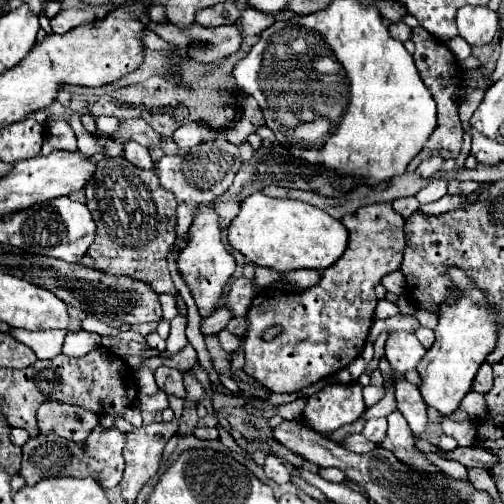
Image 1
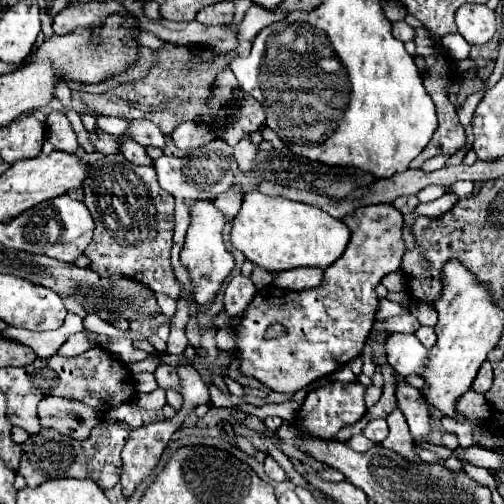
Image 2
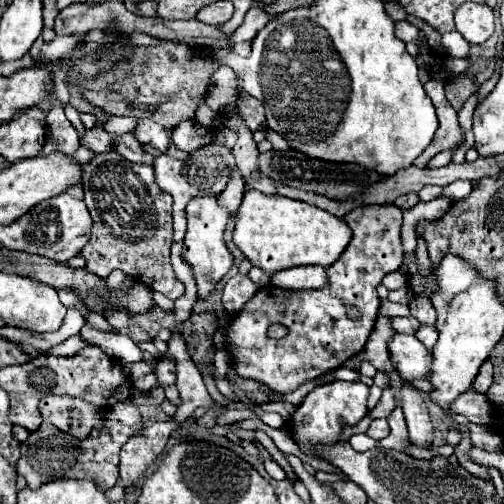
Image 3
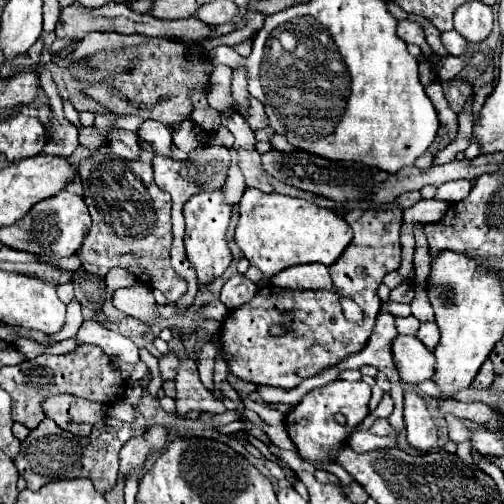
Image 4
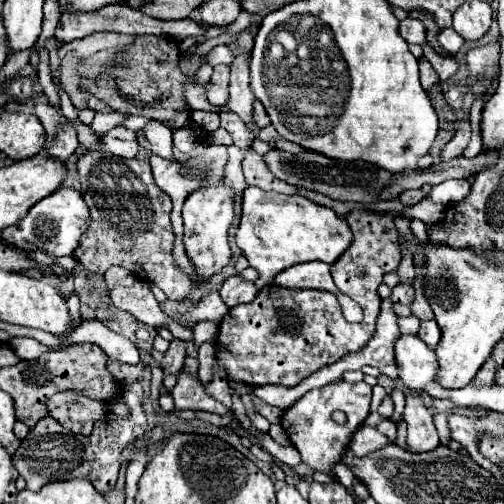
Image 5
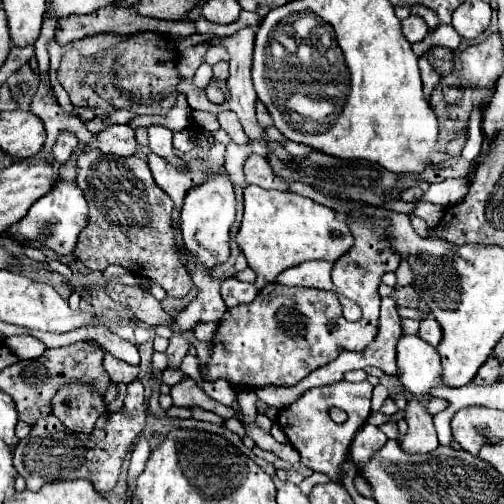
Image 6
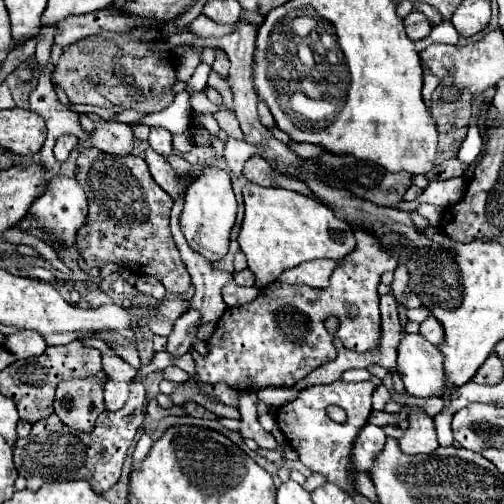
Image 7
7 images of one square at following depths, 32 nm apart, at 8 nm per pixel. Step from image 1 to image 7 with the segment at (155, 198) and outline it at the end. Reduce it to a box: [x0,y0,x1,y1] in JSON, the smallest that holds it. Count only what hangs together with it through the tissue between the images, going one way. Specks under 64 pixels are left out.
[76,148,192,294]

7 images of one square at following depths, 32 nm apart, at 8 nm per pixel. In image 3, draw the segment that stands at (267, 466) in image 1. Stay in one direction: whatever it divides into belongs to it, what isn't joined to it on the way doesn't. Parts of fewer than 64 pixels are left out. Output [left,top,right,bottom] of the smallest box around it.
[264,458,286,480]

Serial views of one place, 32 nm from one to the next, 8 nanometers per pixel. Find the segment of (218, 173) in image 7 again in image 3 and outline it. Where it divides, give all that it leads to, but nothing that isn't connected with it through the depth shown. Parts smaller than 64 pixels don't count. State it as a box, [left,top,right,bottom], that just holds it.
[182,196,232,300]

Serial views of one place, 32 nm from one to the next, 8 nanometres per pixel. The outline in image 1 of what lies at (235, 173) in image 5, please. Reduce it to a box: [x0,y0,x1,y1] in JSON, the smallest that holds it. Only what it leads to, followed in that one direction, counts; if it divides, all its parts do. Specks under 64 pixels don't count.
[216,202,240,228]

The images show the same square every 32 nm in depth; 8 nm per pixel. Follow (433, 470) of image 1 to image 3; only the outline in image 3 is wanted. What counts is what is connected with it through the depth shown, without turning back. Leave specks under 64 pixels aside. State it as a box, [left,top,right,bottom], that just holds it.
[386,406,410,454]

